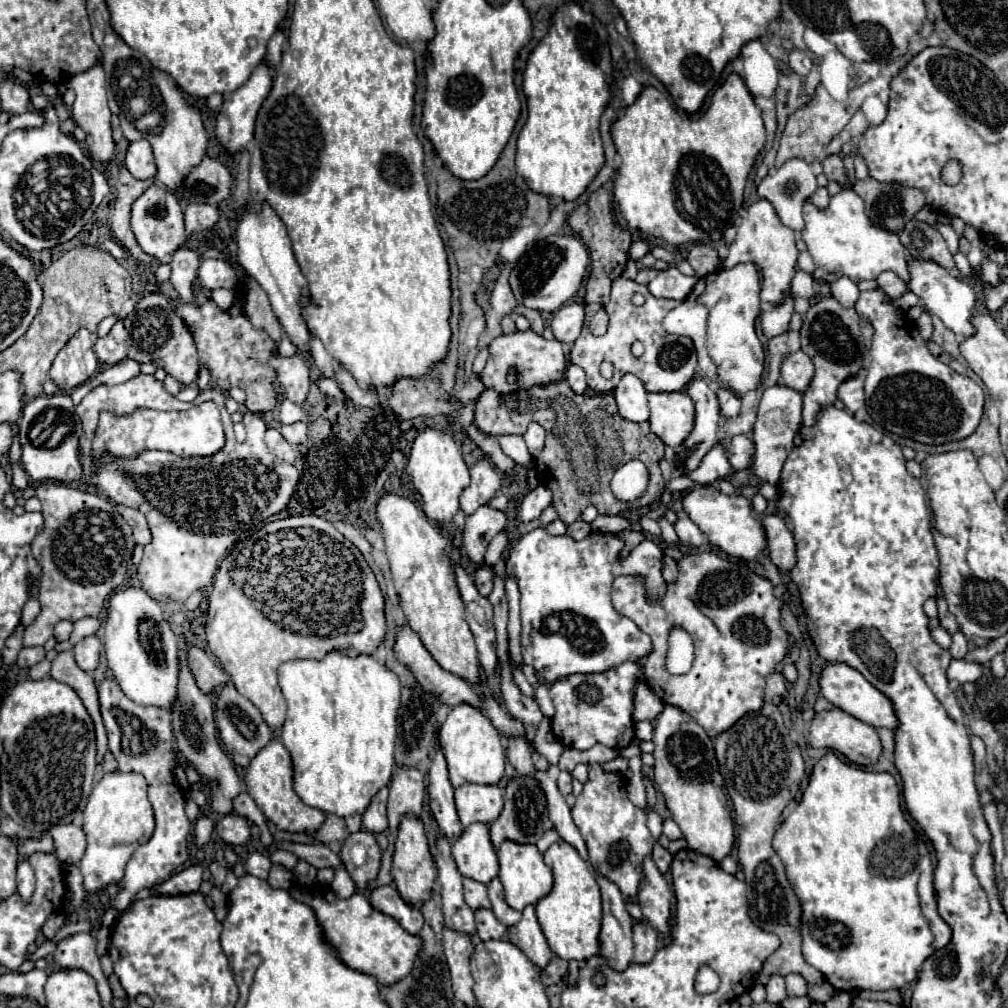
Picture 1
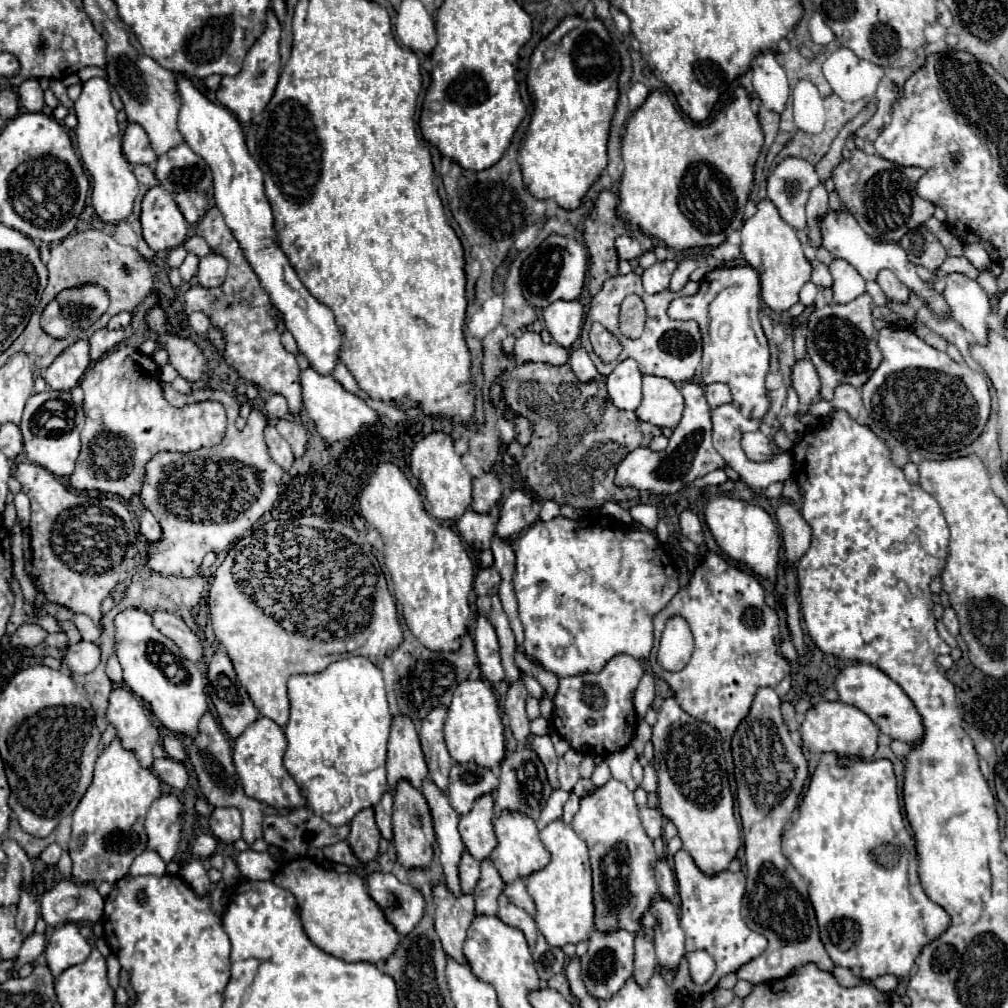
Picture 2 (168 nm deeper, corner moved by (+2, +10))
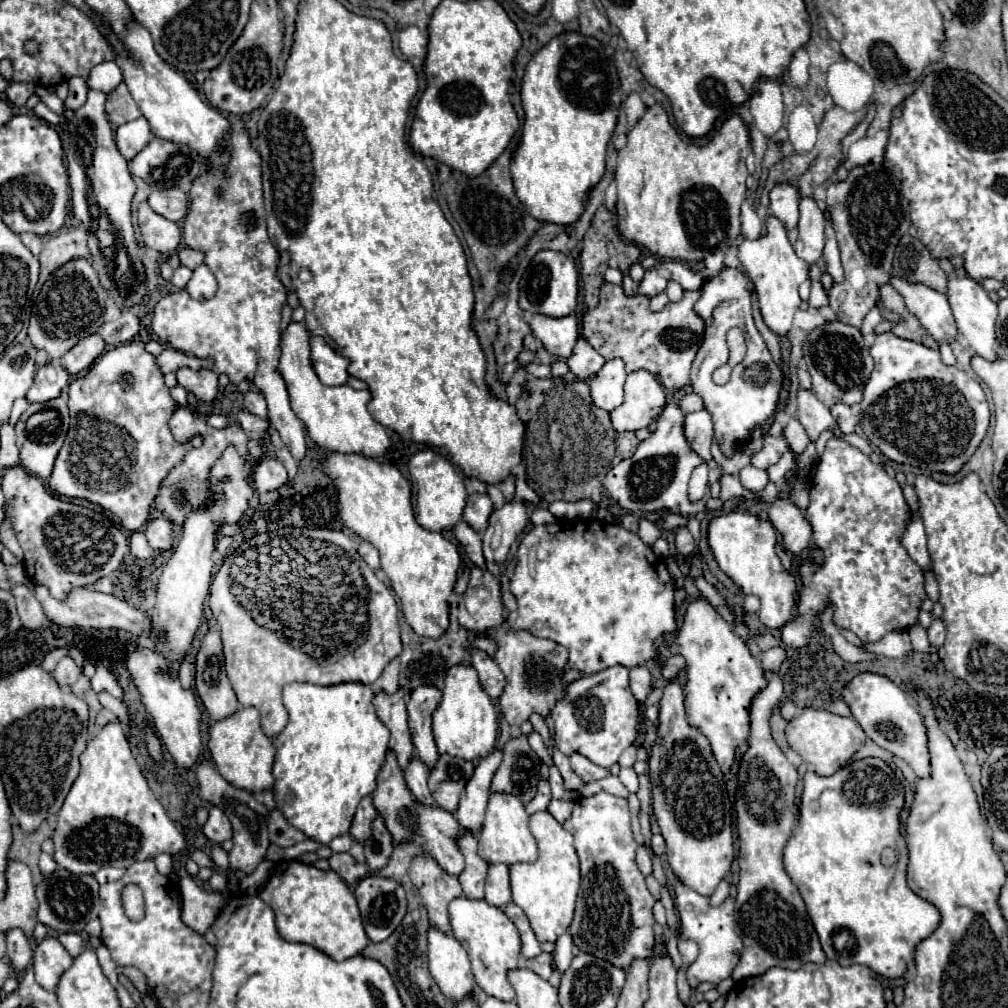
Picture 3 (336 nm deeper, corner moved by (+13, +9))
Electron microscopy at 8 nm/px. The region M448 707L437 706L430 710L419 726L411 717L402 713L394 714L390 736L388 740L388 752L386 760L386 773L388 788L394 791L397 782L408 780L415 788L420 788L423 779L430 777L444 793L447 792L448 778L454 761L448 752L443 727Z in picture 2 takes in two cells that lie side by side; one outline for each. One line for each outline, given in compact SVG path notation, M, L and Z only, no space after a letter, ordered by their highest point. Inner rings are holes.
M434 707L418 726L418 735L428 768L428 777L444 793L447 792L448 778L454 764L443 733L447 714L448 707Z
M402 713L394 714L386 760L388 788L394 791L397 782L408 780L415 788L420 788L428 777L428 768L423 755L418 724Z

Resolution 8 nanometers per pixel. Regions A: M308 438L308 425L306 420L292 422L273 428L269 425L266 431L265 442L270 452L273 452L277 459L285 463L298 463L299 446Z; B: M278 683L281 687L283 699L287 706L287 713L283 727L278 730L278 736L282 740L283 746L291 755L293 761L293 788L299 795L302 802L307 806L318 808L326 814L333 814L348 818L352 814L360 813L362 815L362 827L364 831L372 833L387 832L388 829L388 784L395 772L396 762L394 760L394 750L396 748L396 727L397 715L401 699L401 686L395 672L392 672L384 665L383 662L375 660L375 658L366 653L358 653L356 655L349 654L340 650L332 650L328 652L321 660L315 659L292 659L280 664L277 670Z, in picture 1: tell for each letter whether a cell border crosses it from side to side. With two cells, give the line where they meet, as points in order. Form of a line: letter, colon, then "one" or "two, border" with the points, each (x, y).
A: two, border (279, 427), (280, 433), (298, 448)
B: two, border (387, 786), (385, 785), (370, 800), (362, 814)

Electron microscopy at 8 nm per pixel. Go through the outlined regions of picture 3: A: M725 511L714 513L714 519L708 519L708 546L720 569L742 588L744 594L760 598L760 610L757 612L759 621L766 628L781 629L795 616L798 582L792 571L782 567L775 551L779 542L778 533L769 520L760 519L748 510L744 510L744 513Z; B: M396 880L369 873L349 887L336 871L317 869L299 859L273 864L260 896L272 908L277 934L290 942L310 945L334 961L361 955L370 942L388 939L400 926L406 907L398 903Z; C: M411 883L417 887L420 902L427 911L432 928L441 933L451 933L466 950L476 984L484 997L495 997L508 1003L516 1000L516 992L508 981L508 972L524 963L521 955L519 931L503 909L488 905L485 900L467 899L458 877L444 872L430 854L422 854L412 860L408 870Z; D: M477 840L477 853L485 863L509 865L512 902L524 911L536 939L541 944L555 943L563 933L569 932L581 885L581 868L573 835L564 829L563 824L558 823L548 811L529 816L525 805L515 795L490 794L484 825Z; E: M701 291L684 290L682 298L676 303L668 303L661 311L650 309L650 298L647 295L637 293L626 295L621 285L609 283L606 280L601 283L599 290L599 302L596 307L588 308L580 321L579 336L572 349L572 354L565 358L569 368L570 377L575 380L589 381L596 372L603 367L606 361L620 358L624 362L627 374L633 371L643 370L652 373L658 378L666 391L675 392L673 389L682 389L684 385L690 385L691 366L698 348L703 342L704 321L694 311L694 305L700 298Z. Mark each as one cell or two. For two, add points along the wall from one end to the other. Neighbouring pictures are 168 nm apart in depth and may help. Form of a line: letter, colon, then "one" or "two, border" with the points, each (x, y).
A: one
B: two, border (352, 887), (352, 894), (357, 902), (363, 928), (370, 941)
C: two, border (462, 896), (454, 898), (448, 904), (448, 922), (451, 932)
D: two, border (529, 816), (528, 827), (536, 843), (537, 857), (534, 862), (514, 862), (509, 866)
E: two, border (580, 337), (593, 348), (606, 360)

